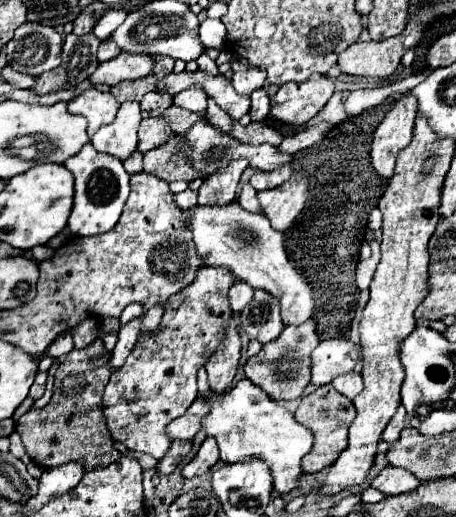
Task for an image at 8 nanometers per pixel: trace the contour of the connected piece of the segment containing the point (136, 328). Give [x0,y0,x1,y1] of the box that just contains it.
[111,309,147,371]

